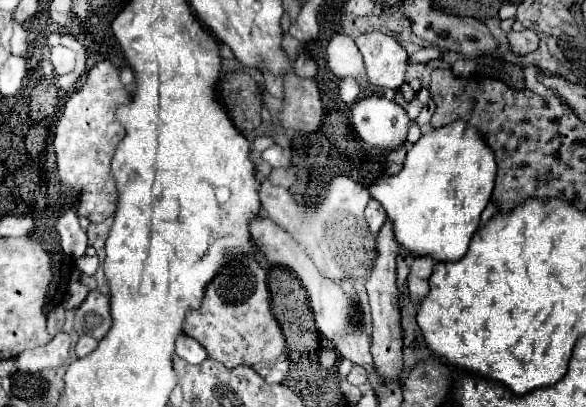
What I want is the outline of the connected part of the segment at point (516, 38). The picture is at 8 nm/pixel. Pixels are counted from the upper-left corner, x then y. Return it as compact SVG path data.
M523 29L523 31L509 31L509 45L513 47L515 53L519 55L525 55L525 53L531 53L537 49L539 45L539 37L535 31L531 29Z

